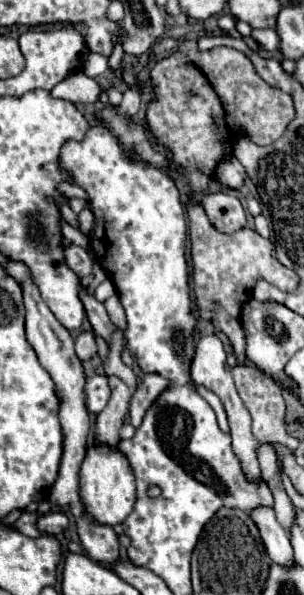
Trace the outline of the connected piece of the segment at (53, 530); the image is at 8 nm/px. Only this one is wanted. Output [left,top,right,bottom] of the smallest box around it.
[38,512,68,536]

